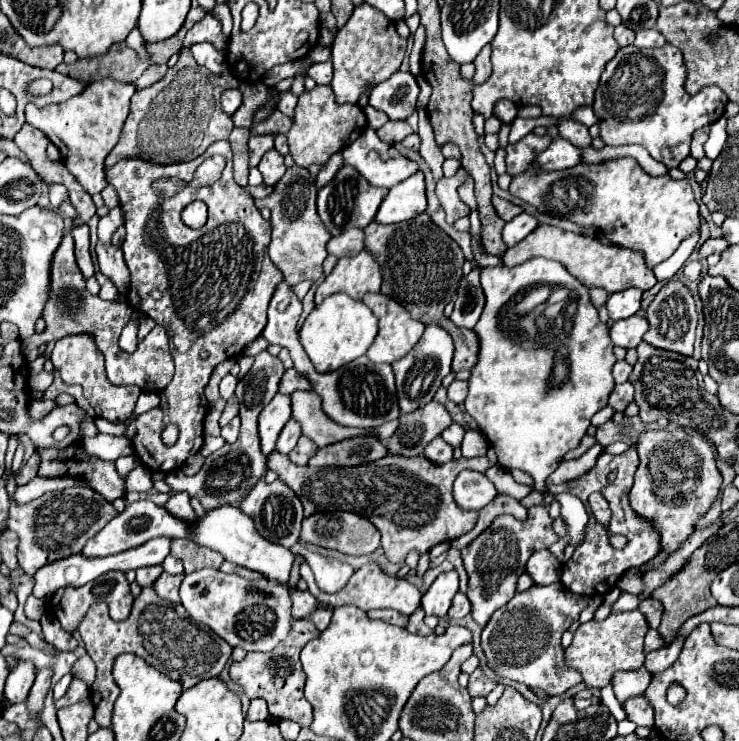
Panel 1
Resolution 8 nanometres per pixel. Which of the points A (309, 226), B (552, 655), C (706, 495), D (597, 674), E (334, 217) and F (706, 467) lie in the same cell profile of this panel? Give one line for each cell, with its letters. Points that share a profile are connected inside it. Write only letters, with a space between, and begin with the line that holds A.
A
B
C F
D
E

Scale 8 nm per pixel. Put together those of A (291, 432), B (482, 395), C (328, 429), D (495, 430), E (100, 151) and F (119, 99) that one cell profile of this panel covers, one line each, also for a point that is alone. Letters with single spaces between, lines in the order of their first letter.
A
B D
C
E F

